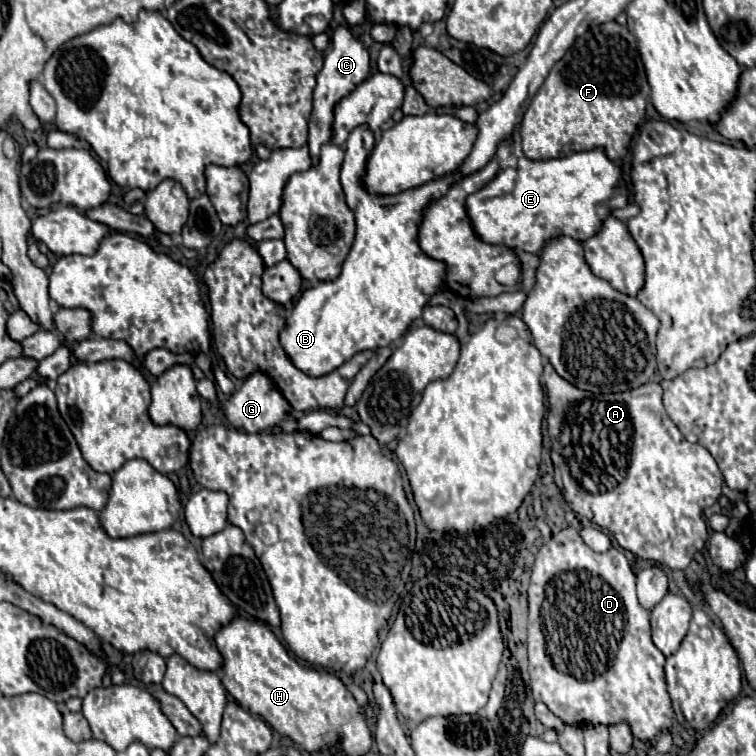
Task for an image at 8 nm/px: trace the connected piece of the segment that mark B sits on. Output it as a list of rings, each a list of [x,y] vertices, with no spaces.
[[[360,126],[346,140],[342,162],[342,188],[346,204],[356,218],[356,238],[344,260],[344,272],[330,282],[304,290],[280,332],[280,344],[292,364],[308,376],[326,376],[360,350],[376,350],[402,338],[432,294],[444,288],[444,264],[428,258],[418,246],[418,224],[428,198],[448,192],[458,174],[432,180],[396,196],[376,196],[360,188],[366,158],[374,148],[374,134]]]

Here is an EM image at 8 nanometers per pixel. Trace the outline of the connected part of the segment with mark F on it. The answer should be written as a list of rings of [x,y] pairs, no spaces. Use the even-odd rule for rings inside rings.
[[[616,22],[594,26],[552,66],[532,98],[520,128],[524,156],[528,160],[550,160],[602,148],[616,162],[629,150],[630,140],[644,118],[648,94],[644,64],[628,28]]]

